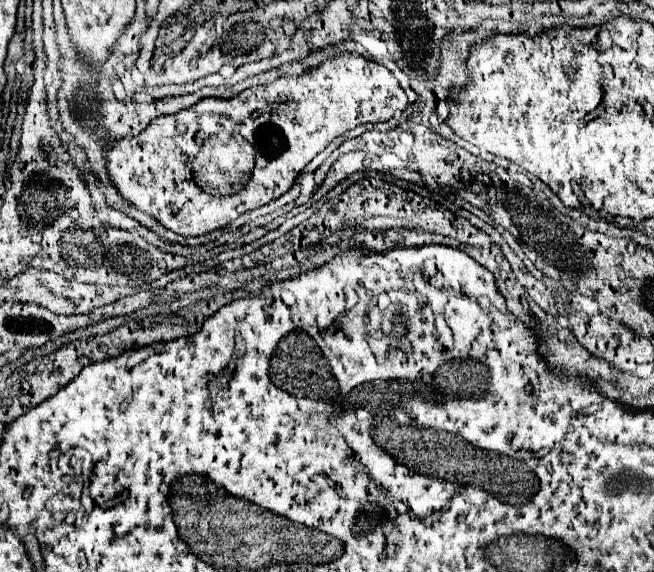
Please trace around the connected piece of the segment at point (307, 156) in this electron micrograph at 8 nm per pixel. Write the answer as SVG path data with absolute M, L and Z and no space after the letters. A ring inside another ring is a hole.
M338 55L332 61L326 61L322 67L302 75L302 77L282 77L268 85L258 85L242 91L232 99L216 99L206 97L192 105L190 109L178 111L174 115L162 115L151 123L134 139L116 139L106 147L106 171L116 187L118 195L130 201L136 209L152 215L160 221L166 229L182 235L182 237L198 237L208 235L216 229L226 227L230 221L258 209L280 195L284 195L298 173L320 153L328 147L328 143L346 131L356 129L362 123L380 123L388 121L392 113L406 109L406 97L402 87L398 85L396 77L382 65L368 61L360 55ZM219 133L234 133L248 139L256 149L256 167L248 185L228 197L212 197L204 193L192 179L192 159L202 147L202 135L218 135Z

